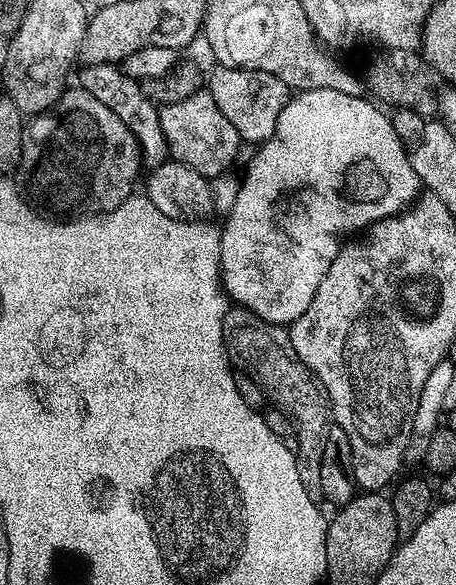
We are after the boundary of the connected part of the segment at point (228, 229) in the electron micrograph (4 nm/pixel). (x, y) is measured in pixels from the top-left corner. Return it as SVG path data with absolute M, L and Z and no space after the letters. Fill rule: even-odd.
M304 89L296 92L287 102L287 106L281 111L277 119L277 127L269 140L262 142L259 149L251 157L247 165L247 178L244 176L239 182L237 199L221 225L221 279L223 280L223 292L238 308L248 309L256 313L261 319L265 319L274 325L290 326L305 310L309 303L313 303L313 295L317 295L317 287L321 287L321 279L333 267L333 259L337 259L339 250L352 235L380 221L386 217L393 217L396 213L402 213L412 201L421 193L421 182L417 171L413 171L408 150L397 139L397 131L393 131L390 116L380 108L374 100L360 95L344 95L342 91L329 91L328 89Z

